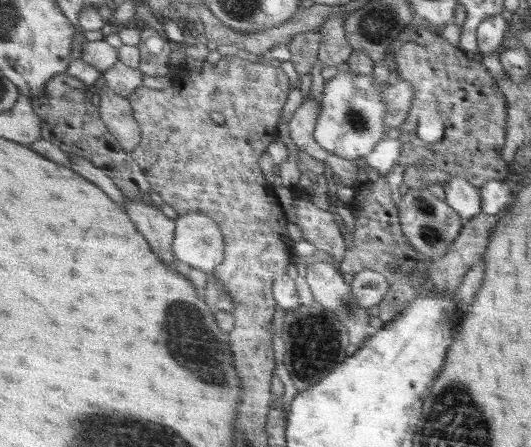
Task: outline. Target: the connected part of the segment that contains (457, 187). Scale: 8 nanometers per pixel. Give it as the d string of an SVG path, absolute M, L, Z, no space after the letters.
M452 178L443 184L446 202L464 221L481 214L479 188L462 178Z

